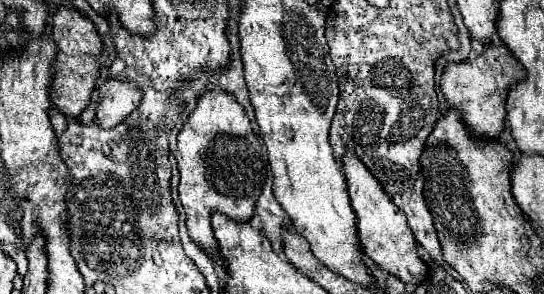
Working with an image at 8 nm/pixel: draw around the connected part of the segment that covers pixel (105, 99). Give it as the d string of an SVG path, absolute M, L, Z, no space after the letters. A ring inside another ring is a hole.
M105 80L97 88L99 108L97 108L97 122L101 128L113 128L125 120L137 106L141 96L141 88L131 82L123 80Z

